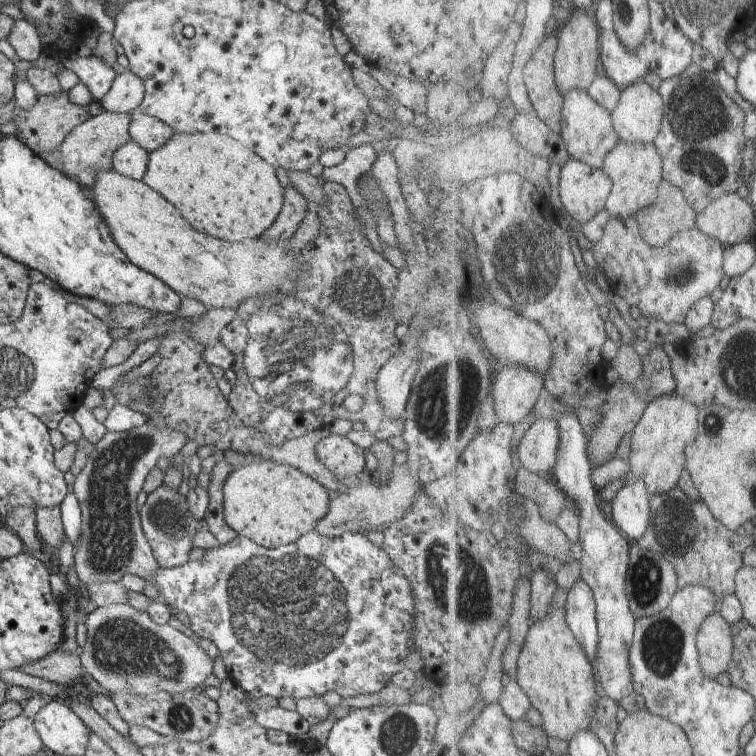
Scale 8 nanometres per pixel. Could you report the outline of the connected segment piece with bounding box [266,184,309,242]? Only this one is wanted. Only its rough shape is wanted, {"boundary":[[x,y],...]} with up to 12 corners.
{"boundary":[[292,184],[267,241],[289,240],[300,228],[308,200]]}

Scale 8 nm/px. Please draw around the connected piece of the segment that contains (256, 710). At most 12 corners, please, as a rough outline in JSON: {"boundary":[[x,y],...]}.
{"boundary":[[260,709],[255,719],[266,729],[283,730],[291,738],[308,732],[310,724],[296,711]]}

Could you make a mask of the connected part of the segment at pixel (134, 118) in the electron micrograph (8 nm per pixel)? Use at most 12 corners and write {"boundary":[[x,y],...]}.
{"boundary":[[132,112],[129,135],[144,150],[160,148],[173,128],[159,118]]}

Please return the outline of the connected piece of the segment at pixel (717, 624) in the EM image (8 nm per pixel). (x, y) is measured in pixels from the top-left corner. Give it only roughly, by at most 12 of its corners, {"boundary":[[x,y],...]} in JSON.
{"boundary":[[720,612],[699,636],[701,667],[710,678],[730,670],[734,626]]}

